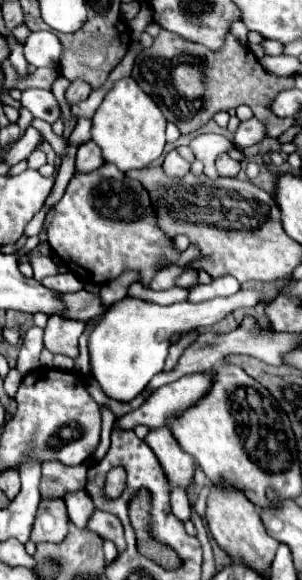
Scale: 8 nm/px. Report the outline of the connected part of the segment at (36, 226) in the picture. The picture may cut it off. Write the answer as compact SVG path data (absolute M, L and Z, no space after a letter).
M43 205L43 207L40 209L40 212L36 214L36 218L26 226L26 230L24 230L24 236L26 238L30 238L30 236L36 236L38 232L40 232L40 226L43 225L44 219L45 219L45 209L46 207Z

